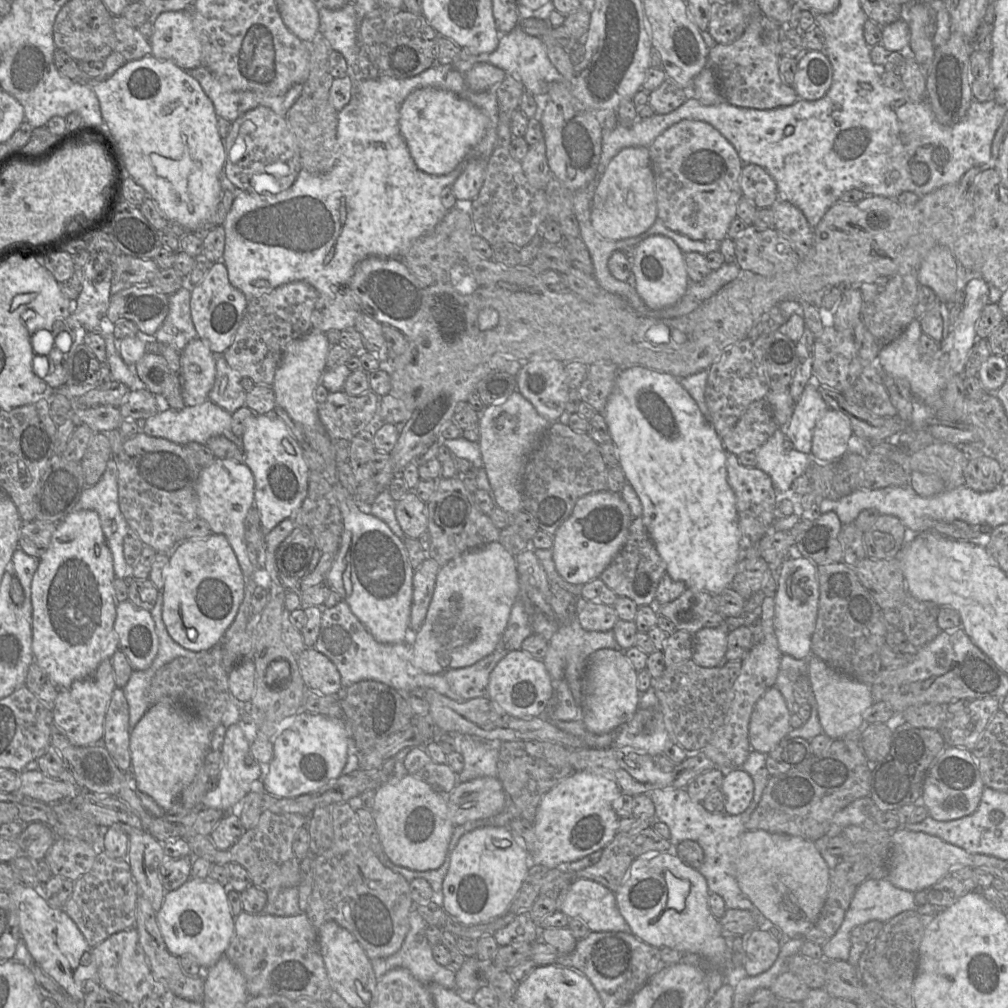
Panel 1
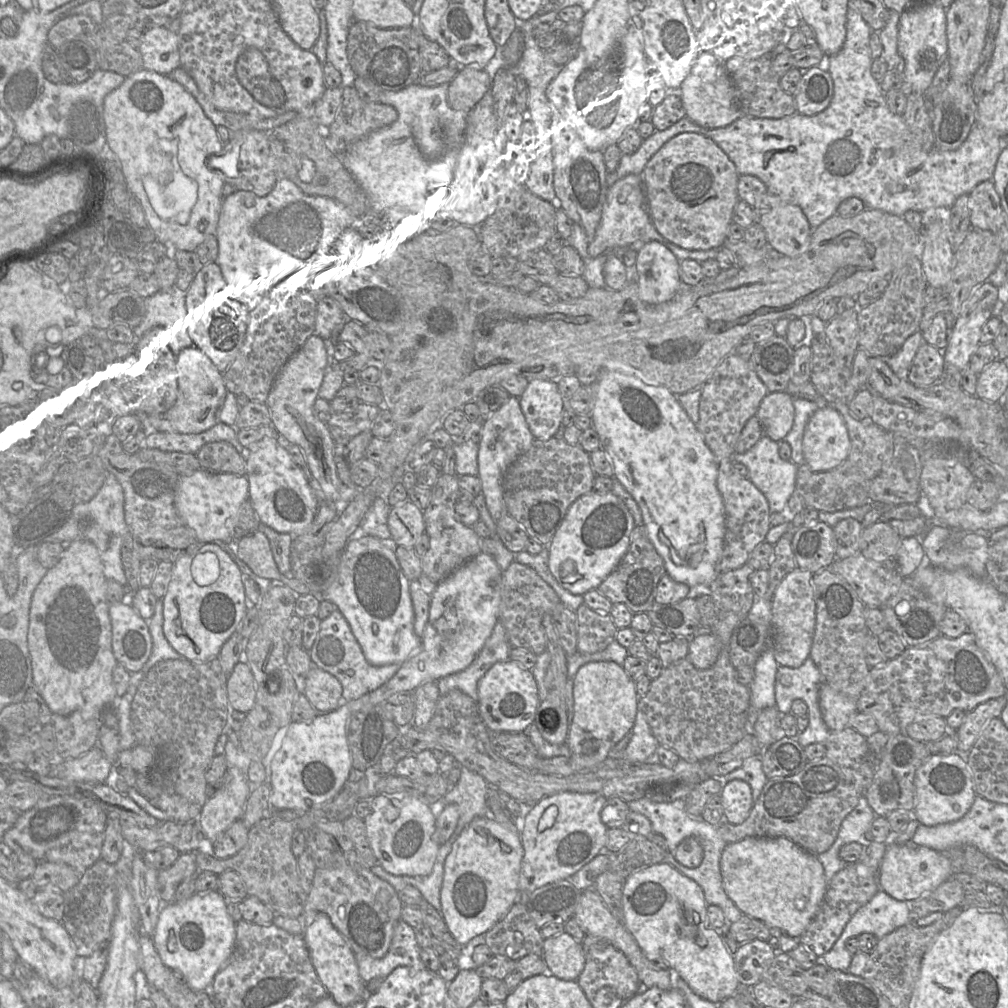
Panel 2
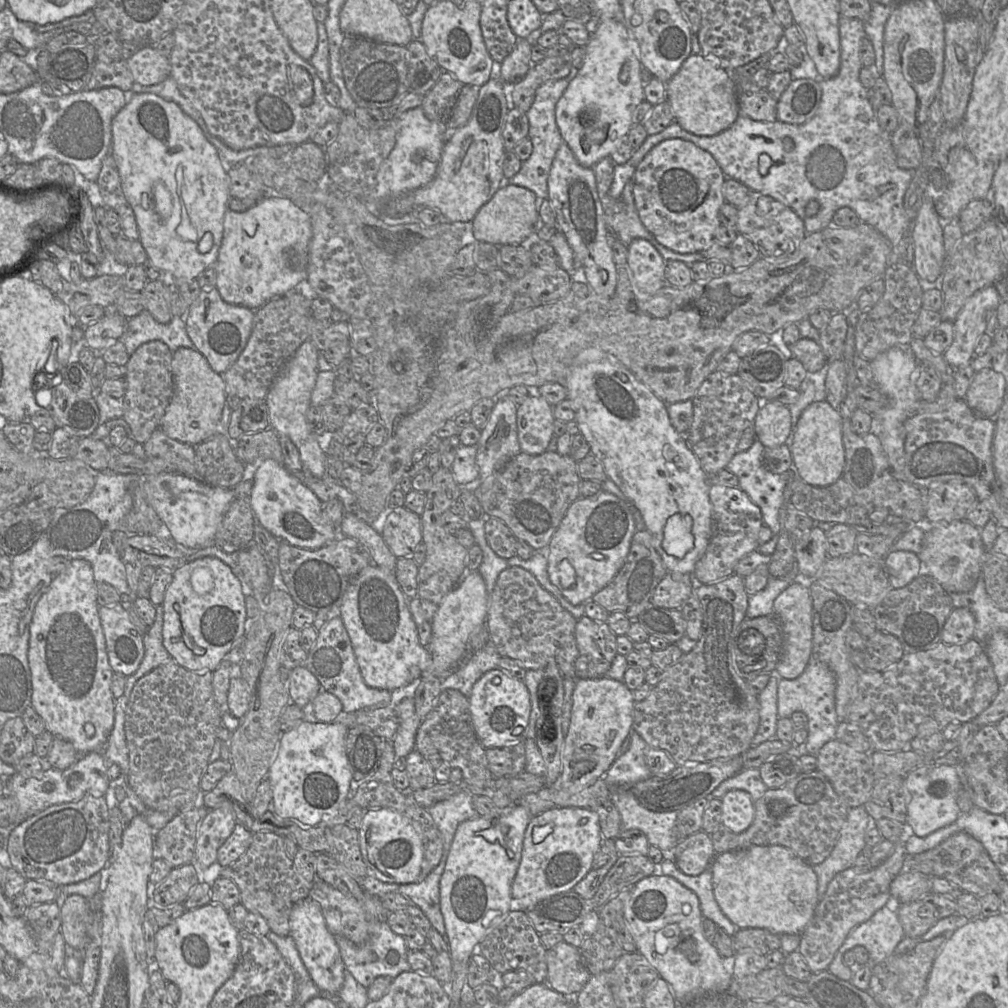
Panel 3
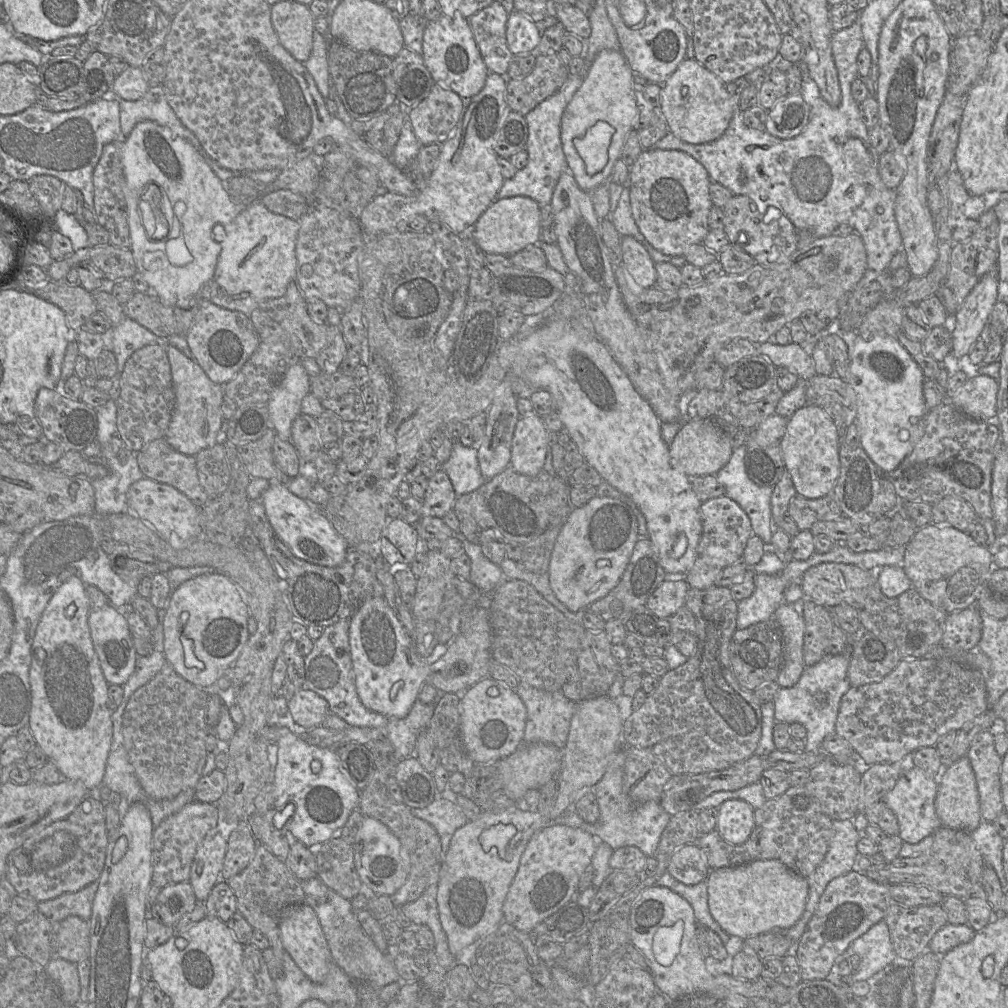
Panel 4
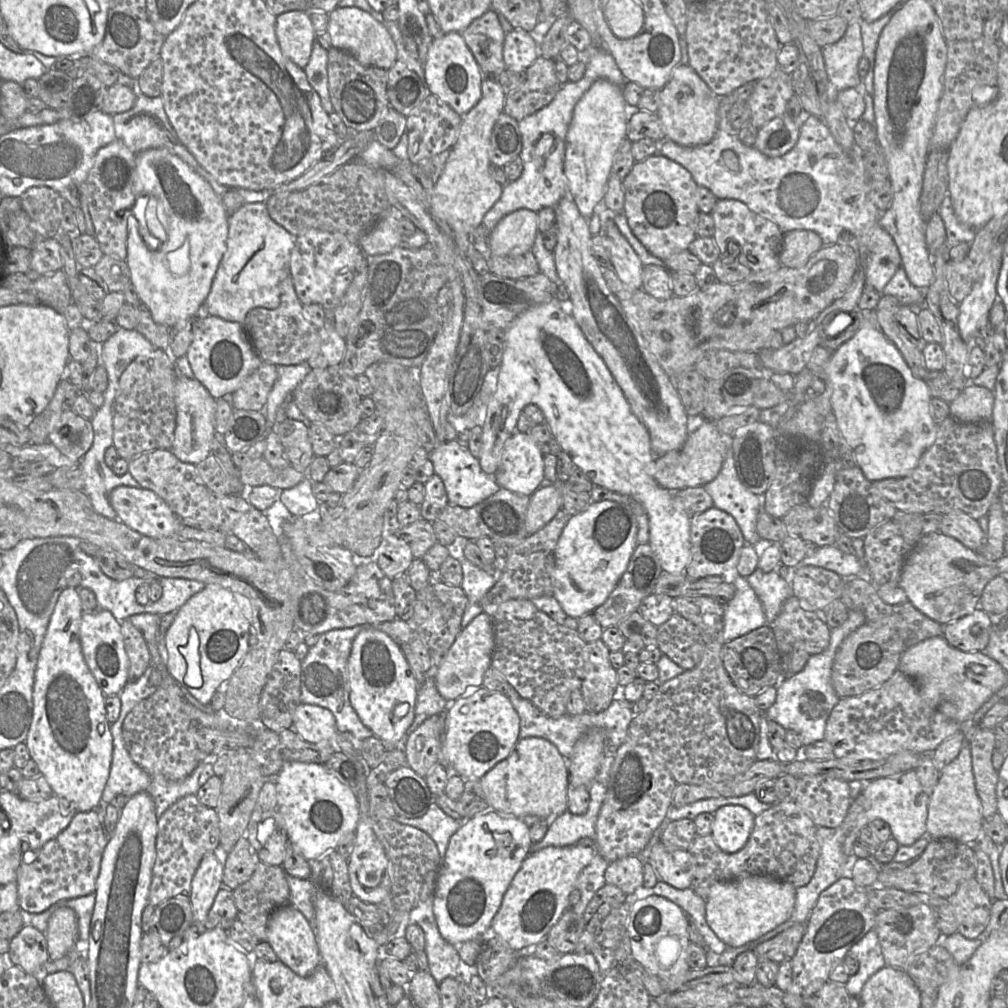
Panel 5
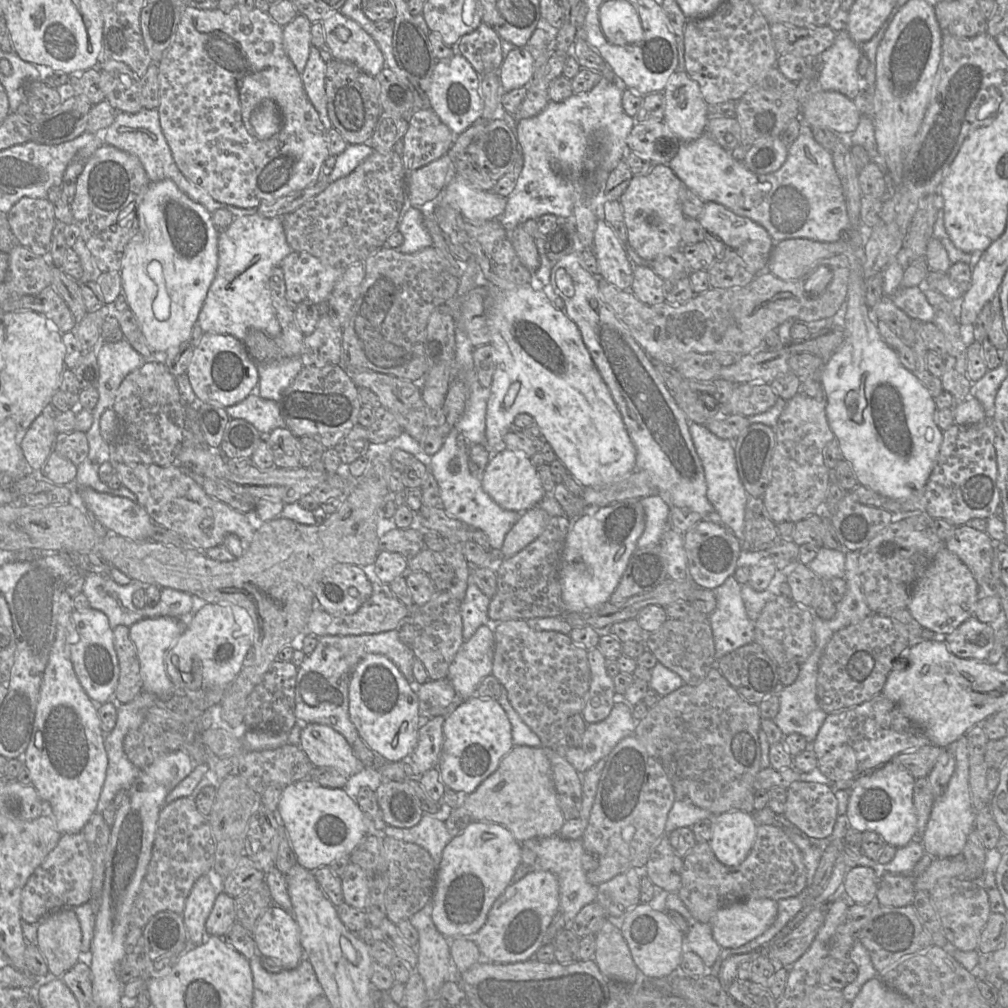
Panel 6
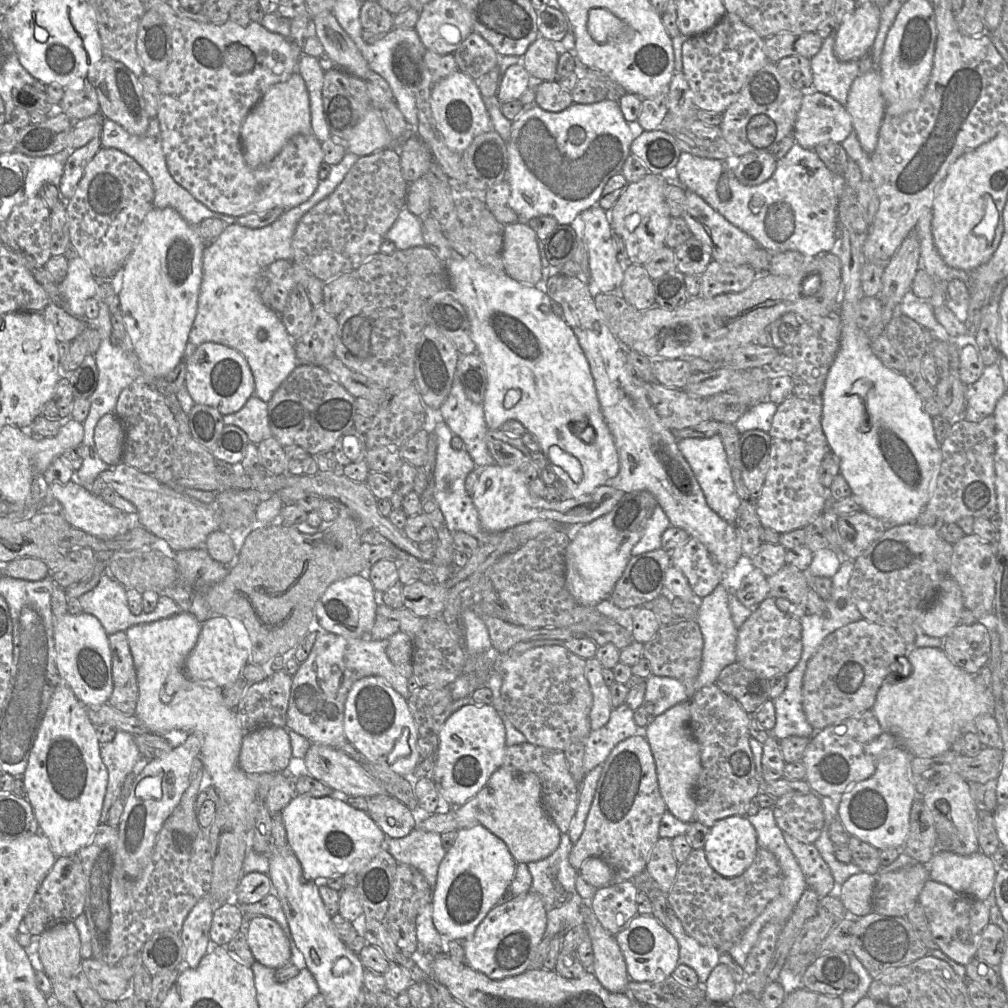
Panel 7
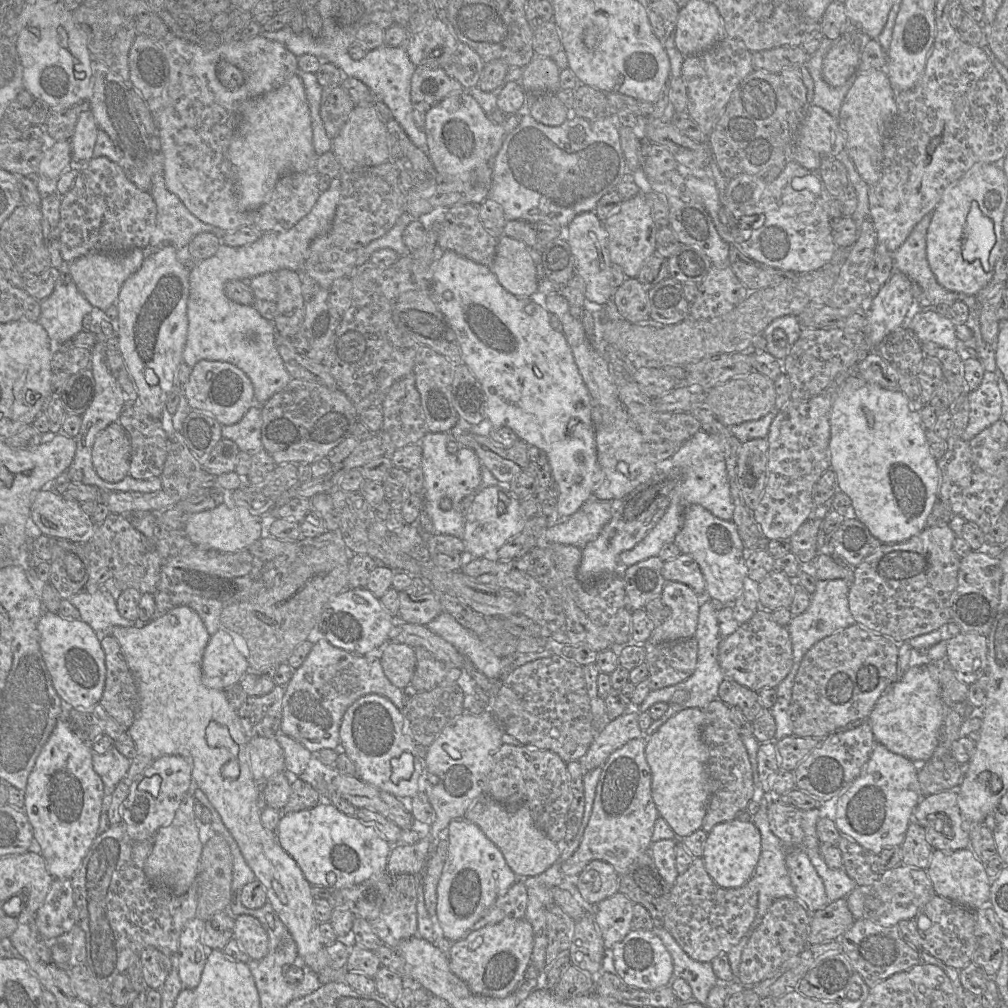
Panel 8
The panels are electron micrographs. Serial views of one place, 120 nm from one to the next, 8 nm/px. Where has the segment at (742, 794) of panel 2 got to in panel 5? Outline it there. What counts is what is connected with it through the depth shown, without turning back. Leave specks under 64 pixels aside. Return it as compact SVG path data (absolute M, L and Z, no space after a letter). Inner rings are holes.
M724 805L716 810L711 835L726 853L742 849L753 830L755 816L741 805Z

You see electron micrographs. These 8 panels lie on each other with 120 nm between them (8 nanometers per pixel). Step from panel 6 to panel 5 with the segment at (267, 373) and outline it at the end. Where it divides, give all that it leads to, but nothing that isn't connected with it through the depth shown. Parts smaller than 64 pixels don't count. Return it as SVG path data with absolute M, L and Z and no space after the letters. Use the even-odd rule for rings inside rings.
M307 362L277 366L277 379L268 394L265 406L261 410L266 418L269 431L273 431L278 408L285 406L291 400L293 391L310 371L311 367Z

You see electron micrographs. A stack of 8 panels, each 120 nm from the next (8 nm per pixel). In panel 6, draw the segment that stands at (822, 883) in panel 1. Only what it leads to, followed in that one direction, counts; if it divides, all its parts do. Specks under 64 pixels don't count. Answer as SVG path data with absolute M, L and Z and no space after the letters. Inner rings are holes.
M769 898L747 899L719 909L710 925L722 948L740 947L761 935L775 920L777 901Z

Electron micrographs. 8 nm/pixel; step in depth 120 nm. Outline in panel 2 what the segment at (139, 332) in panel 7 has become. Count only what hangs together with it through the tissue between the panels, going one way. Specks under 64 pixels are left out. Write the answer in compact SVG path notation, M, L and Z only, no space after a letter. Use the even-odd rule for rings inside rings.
M141 69L104 100L104 122L108 149L119 161L132 194L141 203L156 238L172 250L195 252L208 237L217 237L226 173L212 168L224 148L216 126L196 99L168 75Z

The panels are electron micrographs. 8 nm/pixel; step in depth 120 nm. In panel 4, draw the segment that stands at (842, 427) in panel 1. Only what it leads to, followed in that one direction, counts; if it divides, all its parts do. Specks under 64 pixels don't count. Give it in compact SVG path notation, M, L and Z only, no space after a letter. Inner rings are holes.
M806 404L797 410L788 419L780 447L797 494L817 499L832 491L840 473L838 431L821 406Z

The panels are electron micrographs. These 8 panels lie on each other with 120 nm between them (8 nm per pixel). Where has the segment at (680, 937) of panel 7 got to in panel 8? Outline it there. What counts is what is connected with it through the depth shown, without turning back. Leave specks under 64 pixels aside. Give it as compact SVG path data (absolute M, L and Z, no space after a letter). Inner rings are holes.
M655 928L673 962L674 978L684 979L691 987L693 999L706 1005L710 990L718 983L710 962L699 962L690 958L664 928Z

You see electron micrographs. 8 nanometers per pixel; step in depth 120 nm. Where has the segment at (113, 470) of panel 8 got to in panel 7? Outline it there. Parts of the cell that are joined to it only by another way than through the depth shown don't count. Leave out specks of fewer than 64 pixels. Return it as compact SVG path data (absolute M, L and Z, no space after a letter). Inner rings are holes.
M114 413L105 414L97 423L94 443L100 459L109 466L123 460L125 431L124 426Z

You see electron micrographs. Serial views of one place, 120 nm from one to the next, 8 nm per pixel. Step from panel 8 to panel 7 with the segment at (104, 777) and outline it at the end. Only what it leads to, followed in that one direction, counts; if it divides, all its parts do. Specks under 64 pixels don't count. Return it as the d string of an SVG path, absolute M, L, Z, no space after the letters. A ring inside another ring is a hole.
M118 730L111 742L102 744L100 755L108 771L108 783L101 809L99 824L106 824L109 809L121 795L123 782L135 767L145 761L135 743L134 736Z

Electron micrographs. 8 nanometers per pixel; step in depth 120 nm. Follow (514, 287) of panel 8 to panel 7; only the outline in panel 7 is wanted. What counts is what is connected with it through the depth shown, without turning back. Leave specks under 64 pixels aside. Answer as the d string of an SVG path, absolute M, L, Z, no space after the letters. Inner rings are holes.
M527 223L505 225L502 258L505 273L524 285L541 280L541 259L536 233Z

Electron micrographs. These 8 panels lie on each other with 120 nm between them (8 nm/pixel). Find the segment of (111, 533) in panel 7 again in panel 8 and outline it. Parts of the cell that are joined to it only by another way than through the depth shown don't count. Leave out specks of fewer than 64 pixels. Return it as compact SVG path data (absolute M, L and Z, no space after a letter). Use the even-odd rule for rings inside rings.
M40 490L31 506L31 520L42 535L63 538L71 542L85 543L95 533L96 526L82 510L81 504L66 500L53 490Z

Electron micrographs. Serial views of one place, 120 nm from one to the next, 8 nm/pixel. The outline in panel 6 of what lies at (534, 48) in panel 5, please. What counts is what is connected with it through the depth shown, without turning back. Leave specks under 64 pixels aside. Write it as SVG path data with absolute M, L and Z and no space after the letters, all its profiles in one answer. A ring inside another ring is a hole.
M515 47L512 49L508 55L504 58L502 65L500 66L500 76L501 76L501 88L502 92L508 92L513 89L526 87L526 93L527 93L527 85L532 79L533 72L534 72L534 66L535 66L535 59L533 58L530 51L527 49L527 47Z

